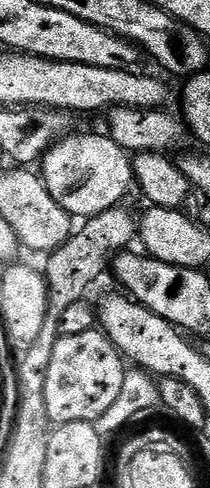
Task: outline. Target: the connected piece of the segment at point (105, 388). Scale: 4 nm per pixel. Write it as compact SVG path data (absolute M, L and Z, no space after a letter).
M93 330L86 334L61 336L54 346L54 355L50 357L50 370L44 372L46 414L49 420L53 425L59 426L66 422L95 422L102 418L121 393L125 371L125 357L121 356L120 351L112 345L112 341L104 335L103 331Z

